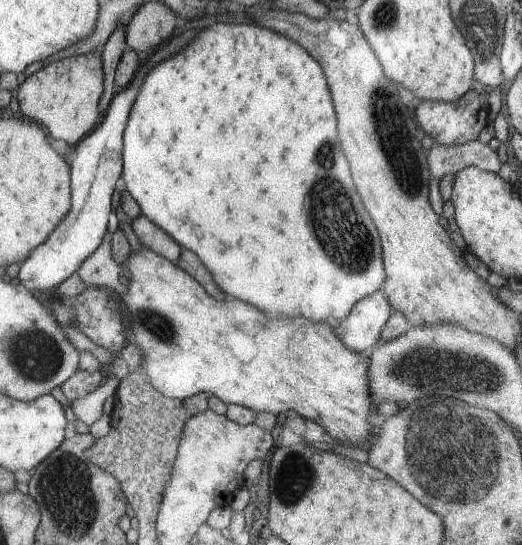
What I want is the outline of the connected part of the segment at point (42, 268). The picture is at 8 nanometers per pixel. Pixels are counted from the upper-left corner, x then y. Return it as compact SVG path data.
M188 29L176 36L171 36L164 44L146 52L149 56L140 60L138 76L121 92L117 92L107 111L104 112L100 123L76 144L76 156L71 168L71 209L62 222L50 233L50 236L40 246L37 246L21 263L16 281L22 283L30 292L35 290L56 289L59 284L72 276L73 272L102 244L106 234L108 216L112 212L112 193L116 190L116 182L123 173L123 134L127 120L141 84L145 76L167 57L174 56L189 45L199 32Z

